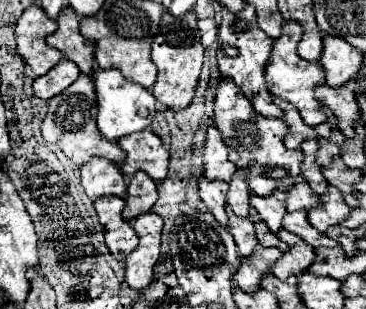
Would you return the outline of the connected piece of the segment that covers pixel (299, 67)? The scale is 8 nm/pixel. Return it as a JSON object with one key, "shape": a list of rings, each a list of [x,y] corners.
{"shape":[[[286,21],[282,27],[280,39],[274,41],[274,49],[272,49],[272,55],[270,55],[268,65],[266,65],[266,85],[274,97],[290,101],[300,111],[306,125],[316,127],[328,119],[322,113],[322,103],[314,97],[316,87],[324,85],[324,67],[320,63],[304,63],[304,59],[300,59],[300,55],[296,51],[300,39],[302,39],[300,23]]]}

